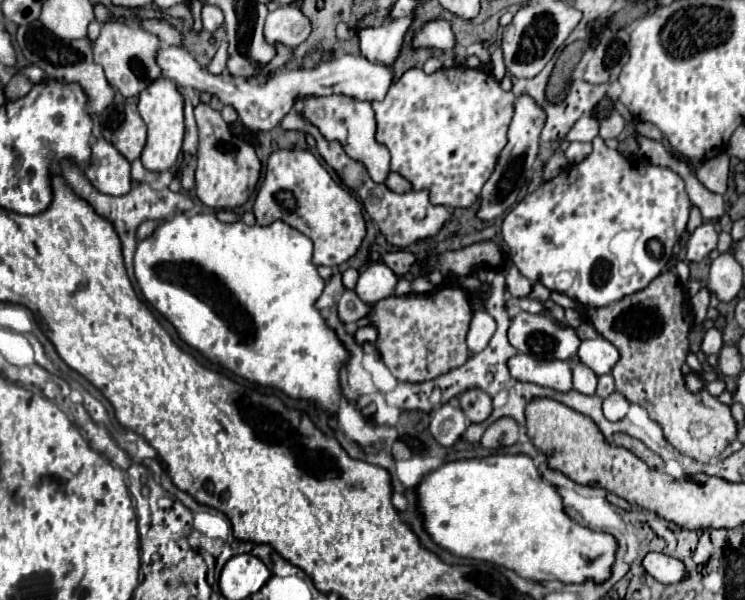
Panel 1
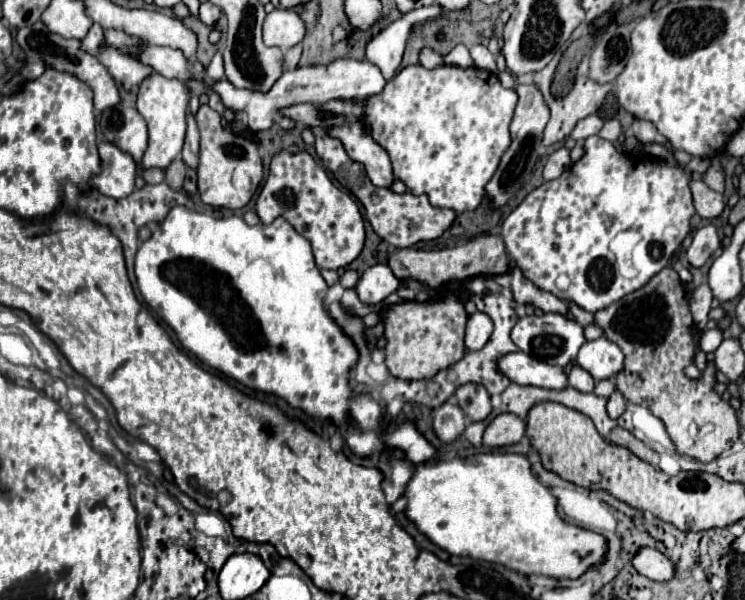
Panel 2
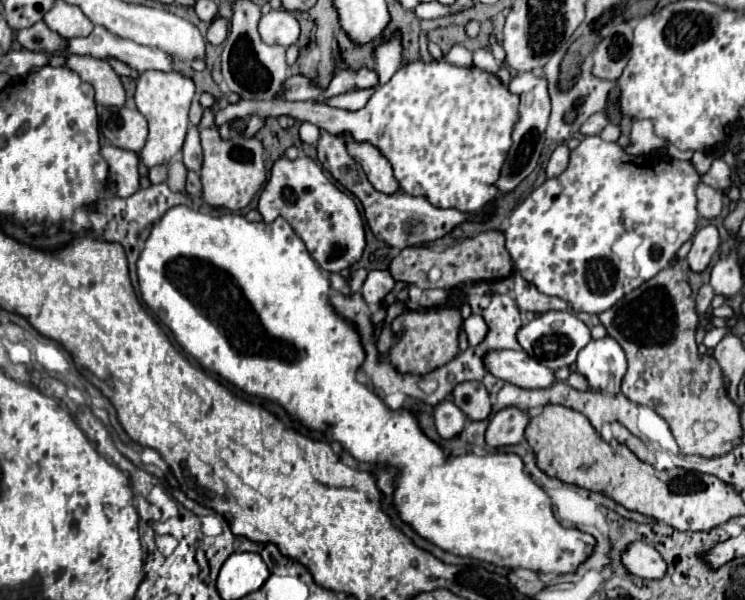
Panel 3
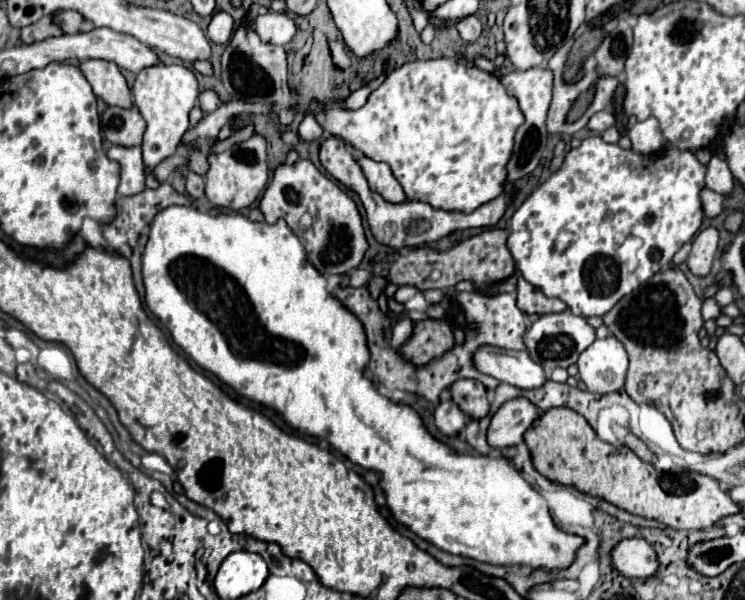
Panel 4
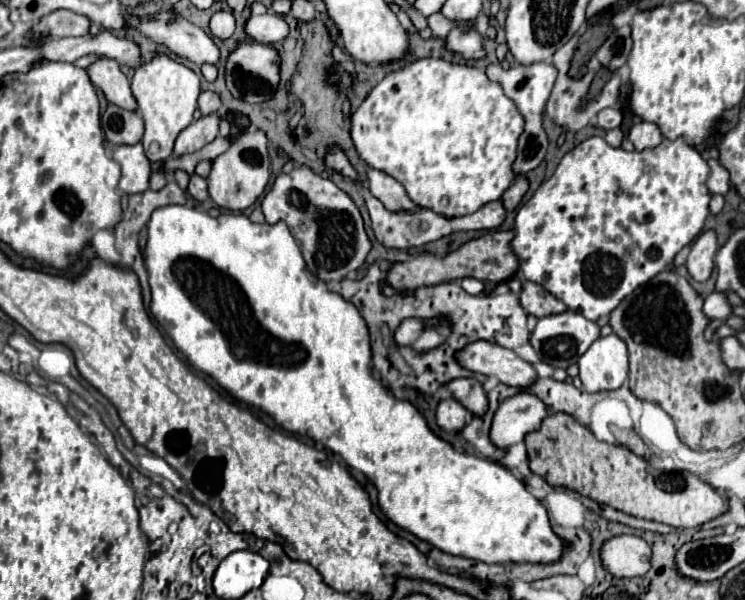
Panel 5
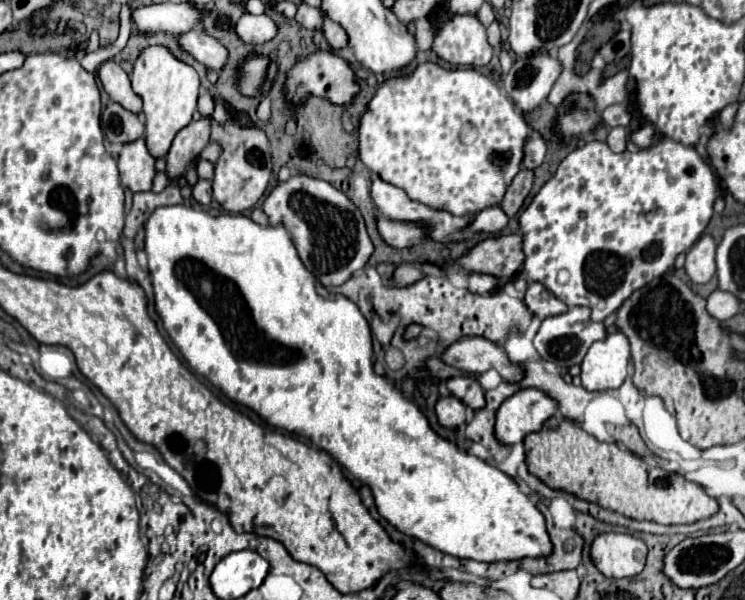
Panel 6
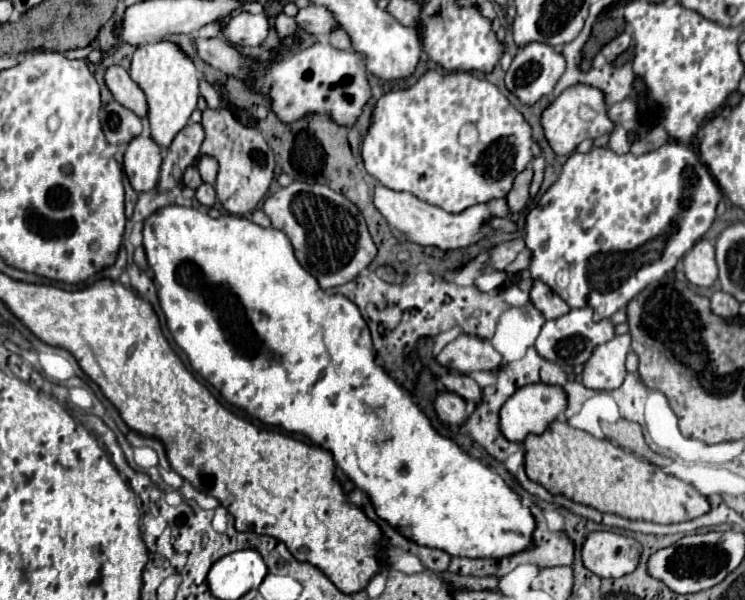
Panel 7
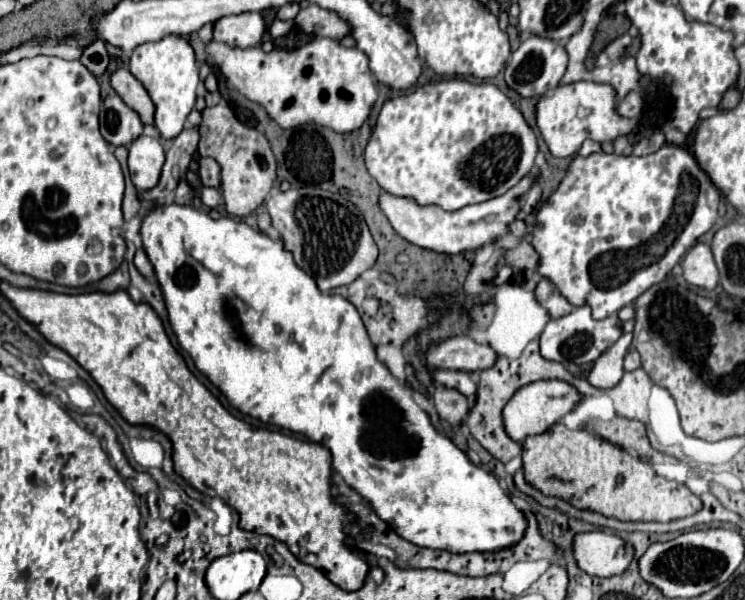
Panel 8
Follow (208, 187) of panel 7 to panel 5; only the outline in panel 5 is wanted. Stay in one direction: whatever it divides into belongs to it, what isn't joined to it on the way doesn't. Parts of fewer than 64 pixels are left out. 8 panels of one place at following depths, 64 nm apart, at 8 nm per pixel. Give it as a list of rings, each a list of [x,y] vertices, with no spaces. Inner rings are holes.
[[[192,174],[190,176],[190,184],[188,184],[188,194],[192,196],[192,198],[196,198],[196,200],[206,200],[208,198],[208,192],[206,192],[206,180],[204,178],[200,178],[200,176],[196,176],[196,174]]]

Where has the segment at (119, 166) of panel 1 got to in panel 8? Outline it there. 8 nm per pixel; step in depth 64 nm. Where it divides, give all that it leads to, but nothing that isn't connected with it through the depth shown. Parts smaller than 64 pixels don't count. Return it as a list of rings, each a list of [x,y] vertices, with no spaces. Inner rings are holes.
[[[140,136],[130,144],[128,170],[136,190],[152,190],[158,184],[162,164],[164,164],[164,148],[160,140]]]

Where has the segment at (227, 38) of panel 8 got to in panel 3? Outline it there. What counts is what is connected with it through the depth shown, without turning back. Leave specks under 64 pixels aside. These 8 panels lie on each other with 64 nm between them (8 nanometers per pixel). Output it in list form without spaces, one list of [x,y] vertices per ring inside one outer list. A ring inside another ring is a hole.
[[[270,10],[260,20],[260,36],[266,44],[292,46],[300,38],[300,24],[288,10]]]

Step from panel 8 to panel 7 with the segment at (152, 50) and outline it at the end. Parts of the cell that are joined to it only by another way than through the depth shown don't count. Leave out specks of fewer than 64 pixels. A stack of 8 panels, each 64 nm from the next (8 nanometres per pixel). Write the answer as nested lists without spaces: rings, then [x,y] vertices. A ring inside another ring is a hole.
[[[154,42],[138,46],[132,58],[130,78],[140,86],[148,102],[148,120],[152,140],[168,148],[174,136],[188,124],[190,114],[196,110],[198,100],[198,70],[190,58],[172,42]]]

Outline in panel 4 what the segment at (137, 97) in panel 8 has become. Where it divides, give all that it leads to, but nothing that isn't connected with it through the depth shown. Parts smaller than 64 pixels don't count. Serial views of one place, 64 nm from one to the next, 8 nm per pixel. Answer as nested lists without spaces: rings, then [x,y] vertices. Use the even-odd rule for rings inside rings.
[[[82,60],[78,66],[84,78],[90,82],[94,94],[102,98],[108,106],[130,108],[132,94],[120,68],[108,60]]]

